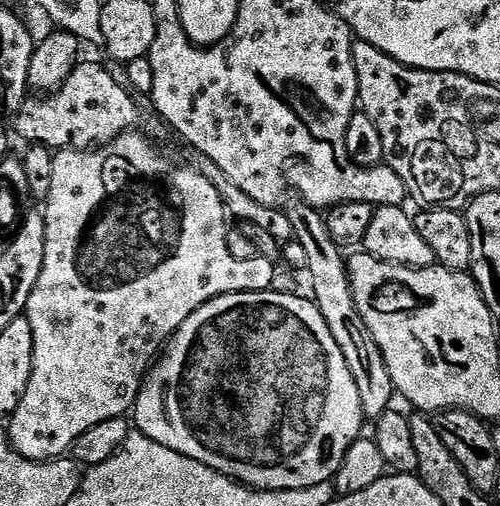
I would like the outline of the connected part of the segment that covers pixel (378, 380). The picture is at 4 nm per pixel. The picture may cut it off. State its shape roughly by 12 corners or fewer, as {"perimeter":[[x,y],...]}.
{"perimeter":[[290,195],[282,210],[306,250],[313,302],[377,421],[396,399],[355,307],[325,216]]}

